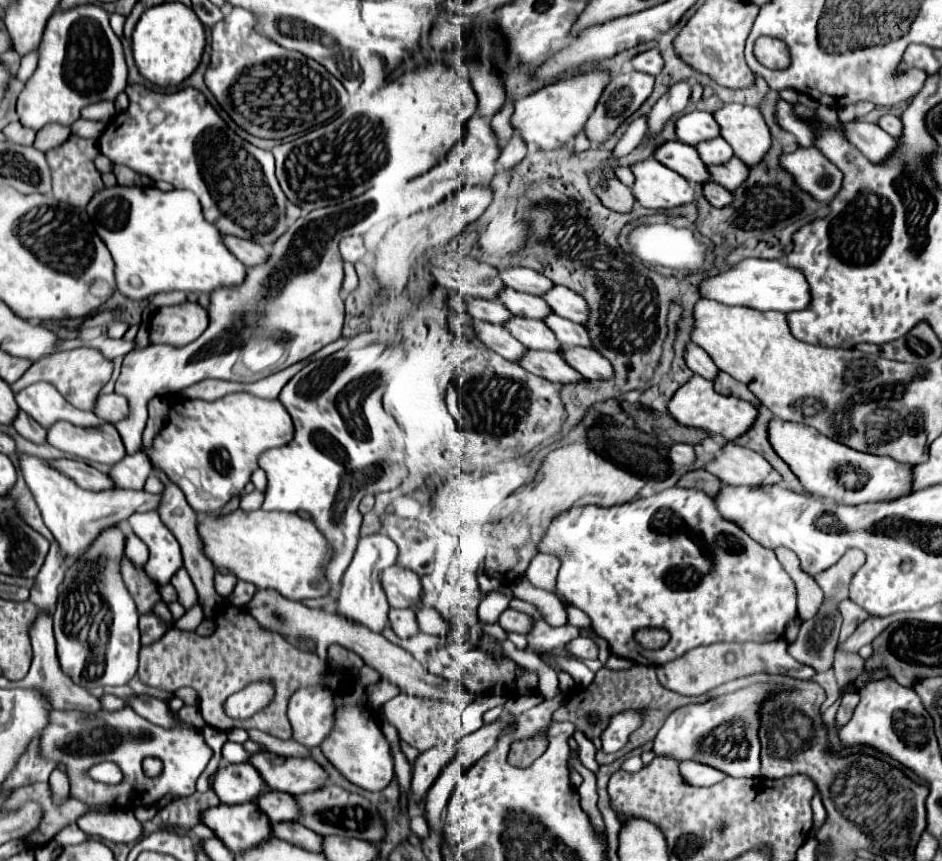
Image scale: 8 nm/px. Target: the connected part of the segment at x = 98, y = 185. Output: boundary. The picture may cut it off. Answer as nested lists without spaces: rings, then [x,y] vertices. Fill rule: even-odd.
[[[70,136],[66,144],[62,144],[56,150],[48,150],[46,158],[52,170],[52,186],[54,196],[62,202],[74,204],[74,206],[86,206],[100,190],[104,190],[104,182],[100,178],[100,172],[94,166],[94,158],[98,154],[98,144],[94,140],[84,140],[78,136]]]

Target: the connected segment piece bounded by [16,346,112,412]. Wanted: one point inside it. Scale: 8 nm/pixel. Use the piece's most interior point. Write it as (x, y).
(79, 374)

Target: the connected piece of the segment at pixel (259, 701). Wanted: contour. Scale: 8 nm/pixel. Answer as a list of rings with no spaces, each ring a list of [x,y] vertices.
[[[252,684],[226,700],[226,710],[262,710],[274,696],[272,684]]]

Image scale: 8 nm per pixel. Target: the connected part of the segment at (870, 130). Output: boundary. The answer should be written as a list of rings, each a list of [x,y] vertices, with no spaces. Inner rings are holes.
[[[846,122],[842,124],[844,134],[850,144],[854,144],[870,162],[884,162],[890,158],[892,152],[896,152],[898,140],[892,138],[888,132],[884,132],[876,124],[868,122]]]

